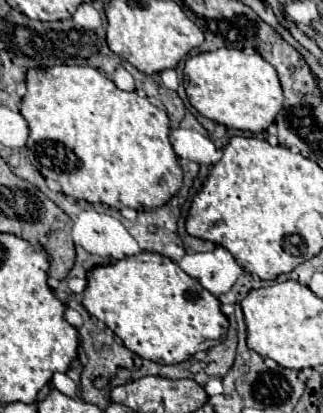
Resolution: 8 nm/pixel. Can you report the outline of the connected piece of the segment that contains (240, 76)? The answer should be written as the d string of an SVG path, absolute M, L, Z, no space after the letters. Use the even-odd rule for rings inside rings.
M253 47L199 53L185 63L185 93L199 115L229 129L263 133L277 117L283 91L275 69Z

